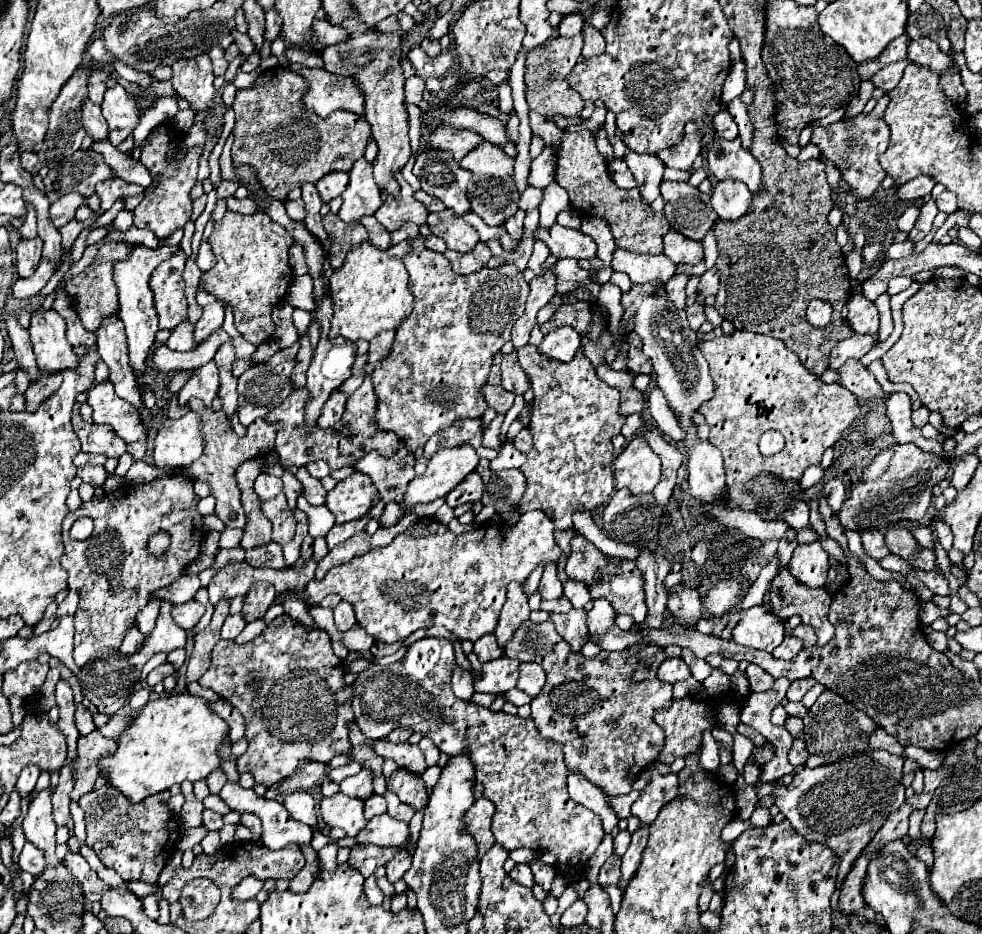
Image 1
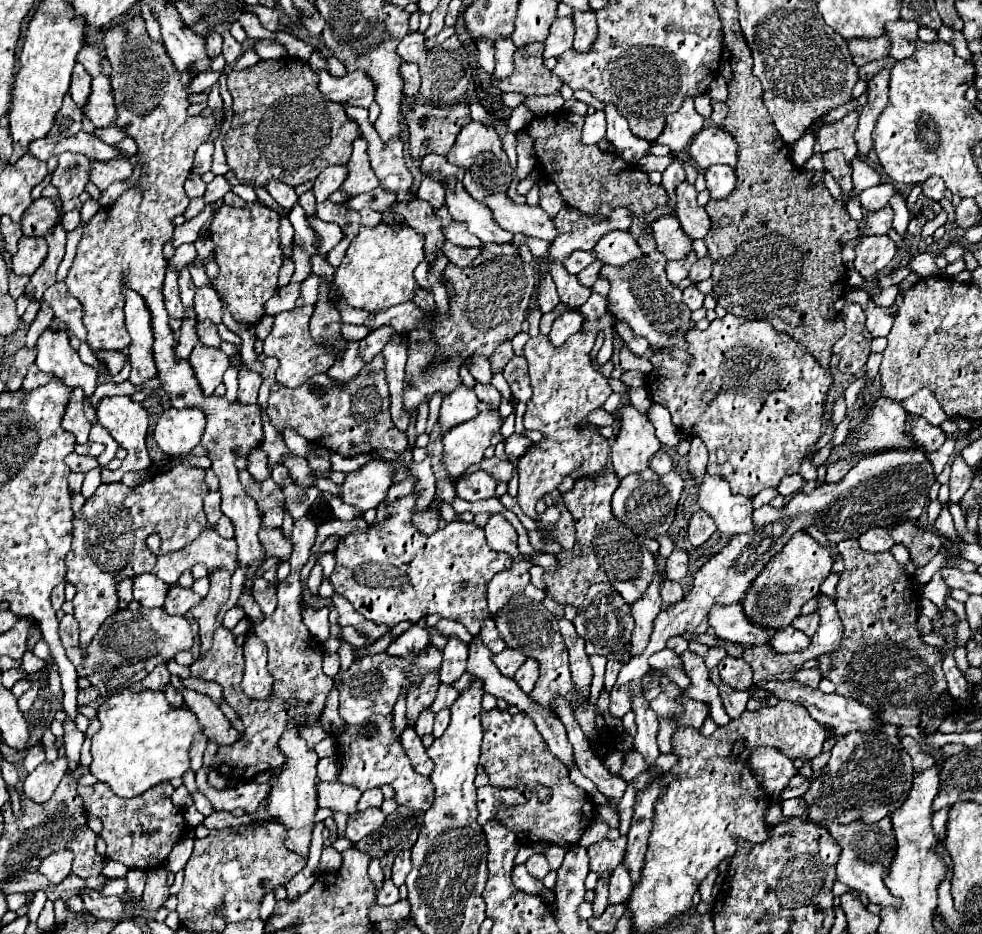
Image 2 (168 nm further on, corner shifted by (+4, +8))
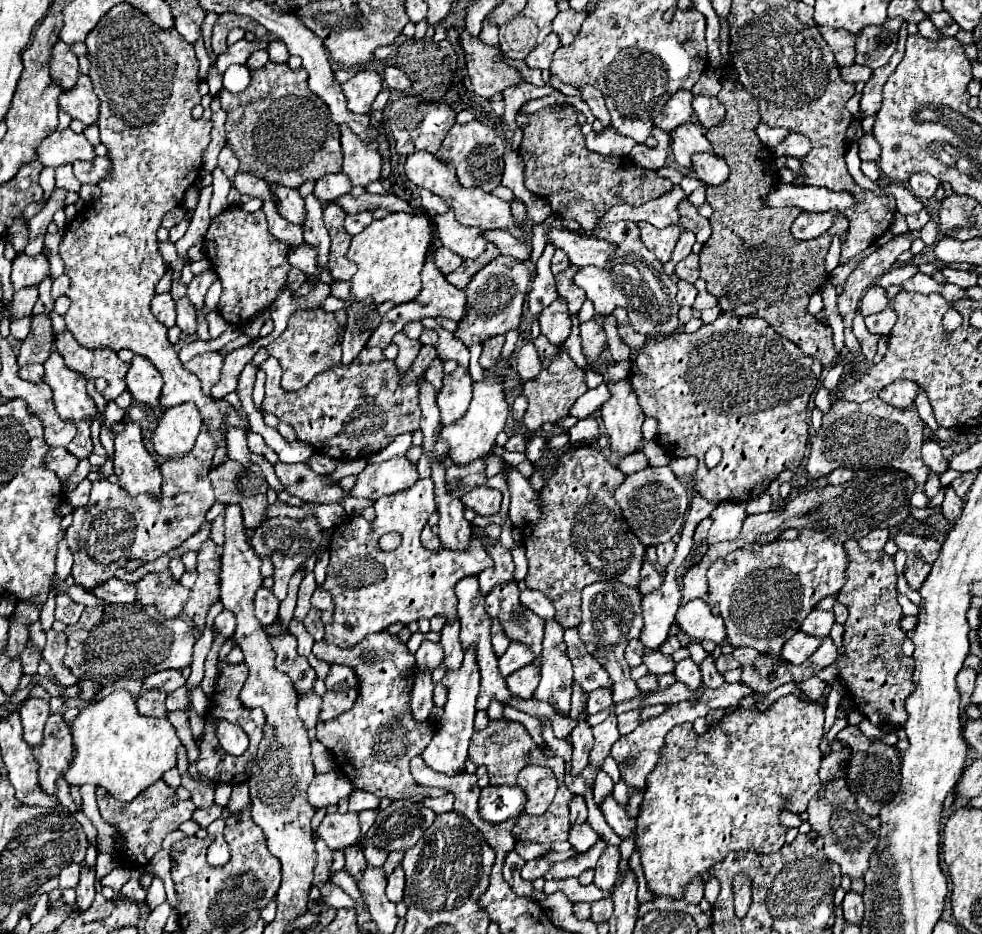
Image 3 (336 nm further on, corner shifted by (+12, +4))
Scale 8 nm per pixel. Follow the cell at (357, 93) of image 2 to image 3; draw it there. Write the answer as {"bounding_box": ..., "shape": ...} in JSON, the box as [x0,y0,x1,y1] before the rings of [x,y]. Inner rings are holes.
{"bounding_box":[342,70,382,114],"shape":[[[360,70],[348,82],[342,84],[342,90],[348,98],[348,110],[356,114],[368,114],[370,104],[382,90],[382,80],[374,70]]]}

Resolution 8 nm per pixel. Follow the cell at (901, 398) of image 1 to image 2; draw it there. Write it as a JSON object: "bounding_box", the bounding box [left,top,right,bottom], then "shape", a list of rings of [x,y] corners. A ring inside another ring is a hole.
{"bounding_box":[910,418,946,452],"shape":[[[910,418],[910,432],[920,446],[926,446],[928,452],[938,450],[946,442],[946,434],[942,432],[942,428],[930,426],[922,418]]]}

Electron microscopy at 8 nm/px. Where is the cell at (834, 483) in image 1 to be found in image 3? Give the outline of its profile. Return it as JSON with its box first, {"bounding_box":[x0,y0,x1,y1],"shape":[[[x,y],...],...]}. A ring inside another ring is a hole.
{"bounding_box":[826,468,854,484],"shape":[[[836,468],[836,470],[832,470],[832,472],[826,476],[826,480],[828,480],[828,484],[844,484],[844,482],[850,480],[852,476],[854,476],[854,470]]]}

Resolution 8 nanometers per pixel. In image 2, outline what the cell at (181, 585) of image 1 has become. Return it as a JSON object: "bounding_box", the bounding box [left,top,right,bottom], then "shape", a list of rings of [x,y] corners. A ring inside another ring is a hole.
{"bounding_box":[134,574,168,608],"shape":[[[140,574],[134,578],[134,600],[146,608],[160,608],[168,594],[168,584],[160,582],[154,574]]]}

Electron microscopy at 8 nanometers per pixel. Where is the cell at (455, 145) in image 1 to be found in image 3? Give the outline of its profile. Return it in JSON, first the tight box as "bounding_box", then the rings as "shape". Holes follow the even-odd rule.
{"bounding_box":[386,96,456,156],"shape":[[[416,96],[398,98],[396,102],[388,104],[388,108],[386,108],[386,124],[390,128],[396,152],[400,156],[408,156],[408,154],[414,154],[420,150],[436,154],[440,148],[440,142],[444,140],[444,134],[448,134],[448,130],[452,128],[454,122],[456,122],[456,112],[450,106],[420,102],[420,98],[416,98]]]}

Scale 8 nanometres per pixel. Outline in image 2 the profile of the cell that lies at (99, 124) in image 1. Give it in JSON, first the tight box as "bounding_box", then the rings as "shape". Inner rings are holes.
{"bounding_box":[70,64,92,108],"shape":[[[76,64],[74,66],[74,74],[72,74],[72,84],[70,84],[70,96],[72,100],[84,108],[86,100],[88,100],[88,94],[90,94],[90,82],[92,82],[92,76],[86,74],[84,66]]]}

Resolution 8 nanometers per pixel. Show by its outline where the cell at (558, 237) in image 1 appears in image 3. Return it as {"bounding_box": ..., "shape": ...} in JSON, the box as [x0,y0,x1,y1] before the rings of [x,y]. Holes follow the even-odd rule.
{"bounding_box":[404,152,524,230],"shape":[[[416,152],[416,154],[408,156],[404,168],[406,168],[406,176],[414,184],[418,184],[418,186],[434,192],[436,196],[444,198],[444,202],[454,210],[456,220],[460,224],[476,226],[476,228],[482,228],[482,230],[496,230],[496,228],[508,230],[508,228],[522,228],[524,226],[524,224],[516,222],[516,218],[510,212],[510,204],[508,202],[500,200],[494,194],[482,192],[480,188],[462,188],[460,182],[456,180],[456,172],[452,170],[452,166],[448,166],[446,162],[440,162],[436,156],[428,154],[428,152]]]}

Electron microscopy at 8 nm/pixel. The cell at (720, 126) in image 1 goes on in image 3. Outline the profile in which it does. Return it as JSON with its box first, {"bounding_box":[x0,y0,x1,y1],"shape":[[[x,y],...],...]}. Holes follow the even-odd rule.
{"bounding_box":[694,96,724,130],"shape":[[[696,96],[694,102],[694,112],[698,116],[698,122],[708,130],[712,128],[716,122],[724,120],[724,106],[720,106],[718,98],[712,96]]]}

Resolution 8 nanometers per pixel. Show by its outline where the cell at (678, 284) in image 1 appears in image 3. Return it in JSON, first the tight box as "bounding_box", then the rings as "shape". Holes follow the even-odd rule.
{"bounding_box":[664,230,696,276],"shape":[[[684,230],[682,236],[680,236],[680,240],[678,240],[678,244],[676,244],[676,248],[674,248],[674,252],[672,252],[672,260],[668,264],[664,264],[664,272],[668,276],[672,276],[674,274],[674,266],[692,252],[692,244],[694,242],[696,242],[696,236],[692,232]]]}

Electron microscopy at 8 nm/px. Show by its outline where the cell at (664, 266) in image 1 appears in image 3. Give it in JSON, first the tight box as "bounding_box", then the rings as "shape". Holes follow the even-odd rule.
{"bounding_box":[548,230,616,268],"shape":[[[552,230],[548,234],[548,242],[564,250],[570,262],[578,268],[582,266],[604,268],[608,266],[610,256],[616,252],[616,246],[612,242],[606,242],[604,238],[580,238],[578,234],[568,230]]]}

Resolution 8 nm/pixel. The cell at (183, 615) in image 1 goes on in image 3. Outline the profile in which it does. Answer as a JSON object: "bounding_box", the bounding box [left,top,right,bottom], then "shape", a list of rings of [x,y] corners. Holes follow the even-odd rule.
{"bounding_box":[136,572,190,618],"shape":[[[170,572],[144,576],[136,582],[138,600],[142,604],[152,604],[164,618],[180,616],[182,608],[190,598],[190,590],[172,578]]]}

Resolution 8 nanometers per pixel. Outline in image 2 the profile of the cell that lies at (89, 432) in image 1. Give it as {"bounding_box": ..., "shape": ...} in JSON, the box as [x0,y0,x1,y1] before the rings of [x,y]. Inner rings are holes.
{"bounding_box":[62,388,90,444],"shape":[[[72,388],[72,396],[68,400],[68,406],[62,418],[62,428],[66,432],[72,432],[78,444],[86,444],[88,432],[90,432],[90,420],[84,416],[82,398],[84,398],[84,392],[80,388]]]}

